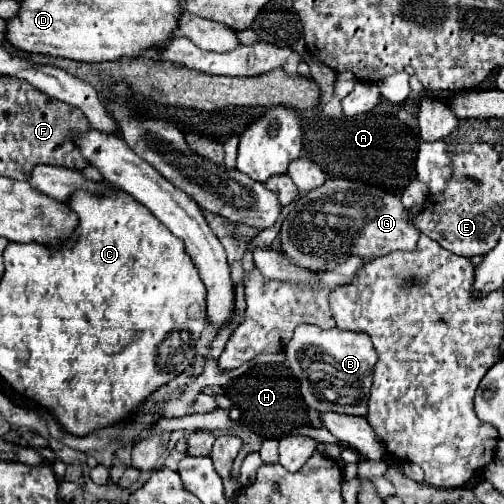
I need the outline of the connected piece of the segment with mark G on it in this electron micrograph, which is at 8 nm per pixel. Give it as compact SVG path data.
M328 179L320 189L314 189L296 201L282 223L280 247L294 257L294 263L316 267L316 271L336 267L350 255L372 261L392 251L416 249L420 231L412 225L408 215L410 211L402 207L402 201L394 193L348 179Z

